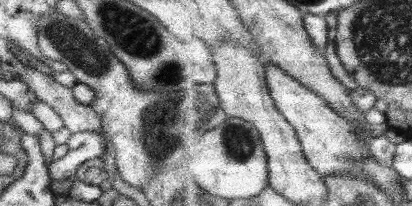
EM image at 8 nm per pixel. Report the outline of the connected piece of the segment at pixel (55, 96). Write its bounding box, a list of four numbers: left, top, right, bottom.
[17,66,104,134]

